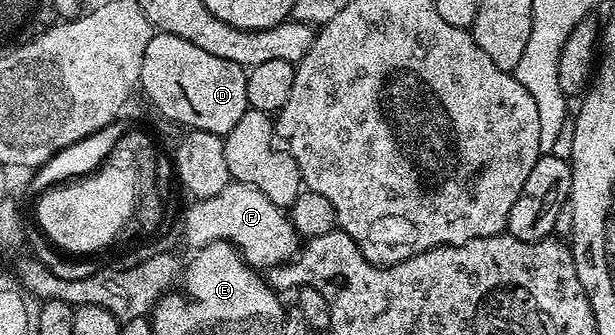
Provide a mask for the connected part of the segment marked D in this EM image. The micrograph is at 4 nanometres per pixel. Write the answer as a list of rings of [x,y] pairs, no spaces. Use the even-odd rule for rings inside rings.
[[[154,32],[147,51],[143,51],[139,89],[167,120],[185,125],[186,130],[202,129],[224,135],[233,130],[250,108],[246,72],[246,66],[210,55],[195,47],[195,43],[187,43],[187,39]]]

